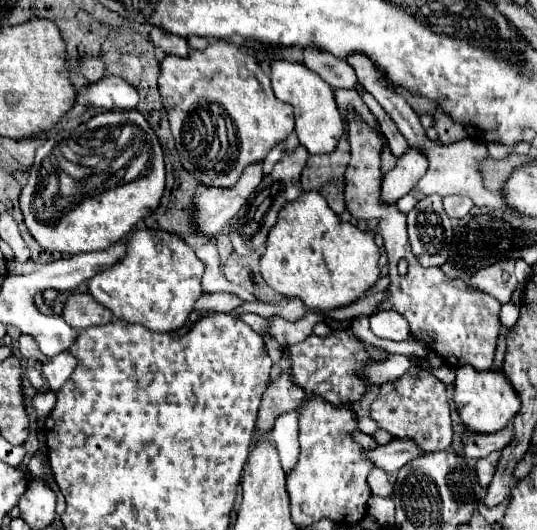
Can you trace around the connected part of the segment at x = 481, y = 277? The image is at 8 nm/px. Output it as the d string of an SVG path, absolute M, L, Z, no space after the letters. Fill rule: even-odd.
M498 261L496 265L480 269L470 277L470 285L482 293L496 297L500 303L508 303L518 287L514 277L514 261Z

